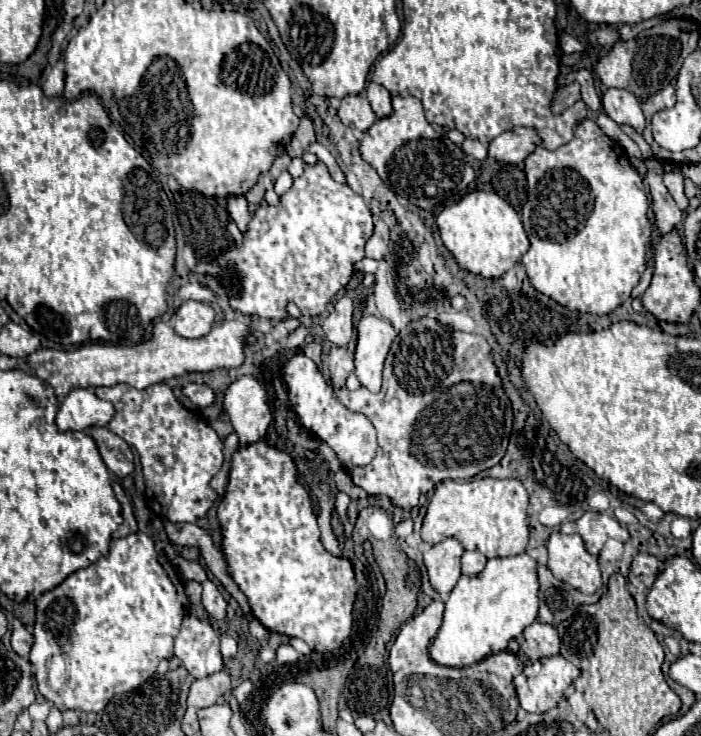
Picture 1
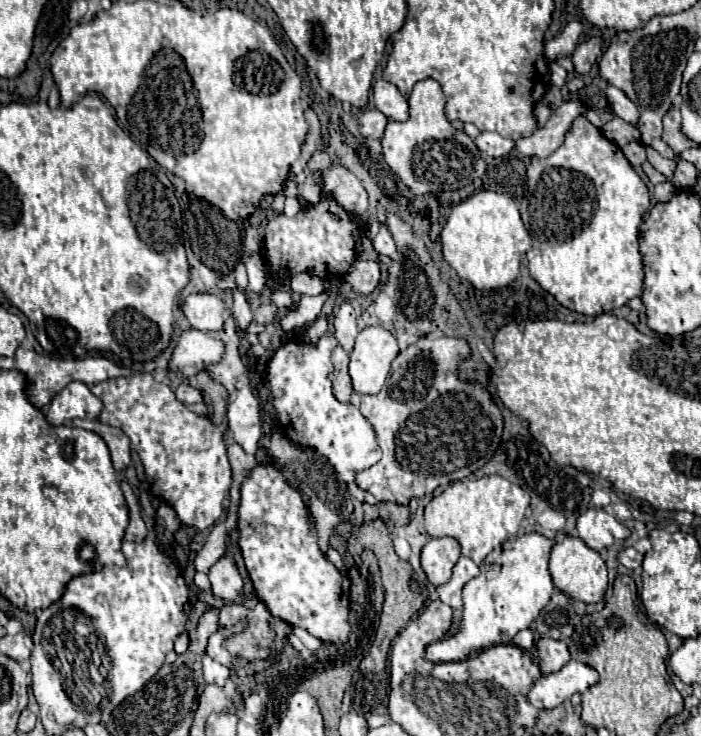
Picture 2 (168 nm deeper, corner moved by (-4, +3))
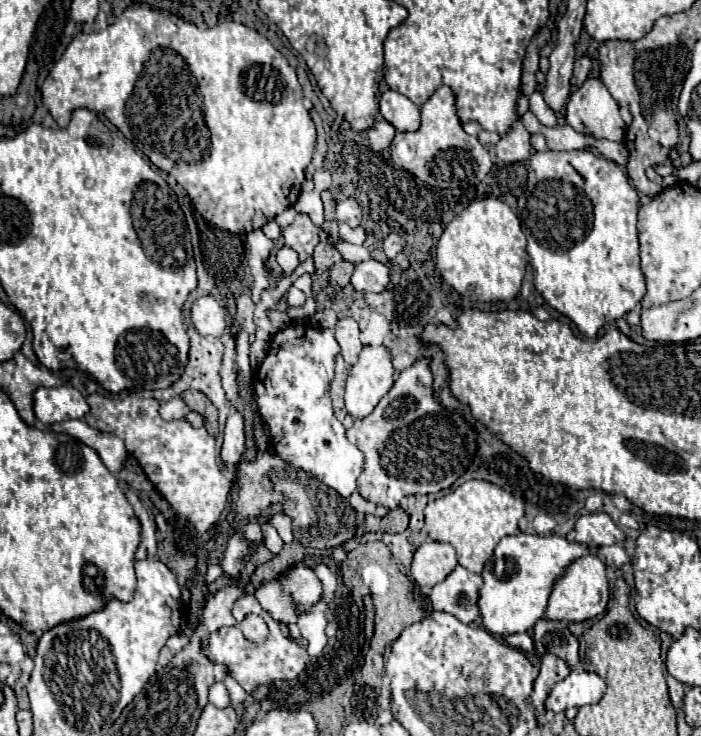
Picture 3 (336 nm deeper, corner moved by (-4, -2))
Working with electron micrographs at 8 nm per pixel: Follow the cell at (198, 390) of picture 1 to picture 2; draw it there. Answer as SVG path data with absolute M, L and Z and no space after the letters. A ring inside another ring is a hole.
M180 383L176 389L174 389L174 395L180 403L184 405L190 405L190 403L202 403L202 393L194 387L190 387L188 383Z

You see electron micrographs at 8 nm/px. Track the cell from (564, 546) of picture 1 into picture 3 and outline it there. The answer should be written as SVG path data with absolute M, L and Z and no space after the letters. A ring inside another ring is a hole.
M594 554L576 558L554 582L546 618L550 620L566 620L566 622L582 622L588 618L594 618L606 610L608 602L608 580L606 580L606 568L602 560Z

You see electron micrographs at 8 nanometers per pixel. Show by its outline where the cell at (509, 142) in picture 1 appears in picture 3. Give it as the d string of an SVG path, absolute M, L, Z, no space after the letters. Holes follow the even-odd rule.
M588 78L578 90L576 94L570 96L568 100L570 104L566 104L566 122L578 130L578 132L592 132L596 138L608 138L608 140L622 140L624 132L626 132L626 124L620 118L618 112L618 104L616 100L610 96L610 92L606 90L606 86L598 80L598 78Z

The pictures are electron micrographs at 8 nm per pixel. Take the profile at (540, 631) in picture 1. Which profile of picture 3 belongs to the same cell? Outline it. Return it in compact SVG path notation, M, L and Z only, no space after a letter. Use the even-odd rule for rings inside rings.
M544 654L542 656L542 664L540 664L540 674L534 682L534 696L532 696L532 704L536 706L538 714L544 714L544 700L550 692L550 688L564 680L570 674L570 666L566 664L566 660L554 656L554 654Z

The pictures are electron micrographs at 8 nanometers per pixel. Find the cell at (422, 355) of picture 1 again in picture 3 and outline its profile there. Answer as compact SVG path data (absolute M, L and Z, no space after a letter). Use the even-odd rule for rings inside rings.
M420 358L406 370L398 372L388 394L382 396L372 414L354 422L354 426L348 430L348 436L358 444L358 448L362 448L362 452L366 452L366 468L358 478L358 492L362 492L362 498L368 502L384 508L398 508L400 500L406 496L436 494L450 488L468 470L478 450L478 432L474 426L462 414L446 412L436 400L428 358Z

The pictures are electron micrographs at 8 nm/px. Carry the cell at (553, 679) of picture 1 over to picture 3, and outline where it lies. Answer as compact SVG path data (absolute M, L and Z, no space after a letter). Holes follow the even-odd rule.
M574 668L562 682L554 684L544 706L550 712L564 712L566 708L580 708L586 704L596 704L606 690L604 680L582 668Z

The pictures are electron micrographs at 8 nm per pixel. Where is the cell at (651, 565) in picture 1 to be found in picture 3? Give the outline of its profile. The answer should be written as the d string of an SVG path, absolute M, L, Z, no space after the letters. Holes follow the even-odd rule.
M514 534L506 536L498 542L492 558L492 570L482 570L484 584L480 586L478 608L480 608L480 624L496 638L506 638L516 632L528 632L536 620L540 620L546 612L548 596L552 592L554 580L566 570L566 566L590 552L602 552L606 560L612 560L612 566L630 564L630 556L622 546L610 548L588 548L576 542L568 542L562 536L538 536L538 534Z

